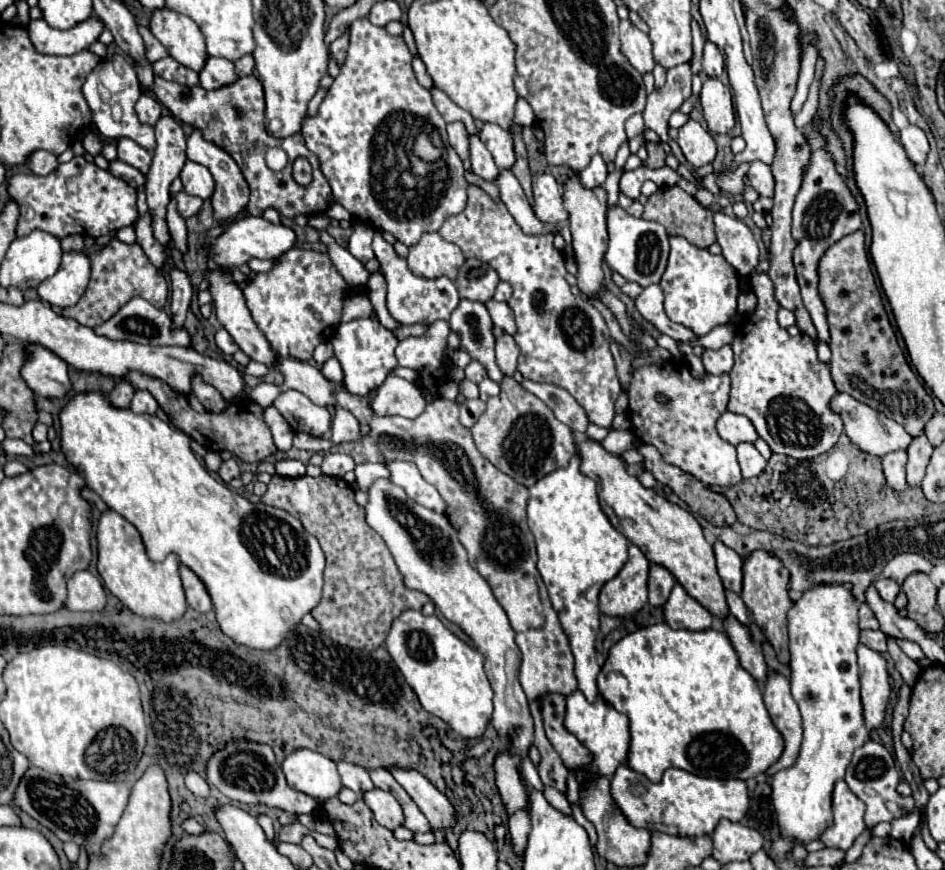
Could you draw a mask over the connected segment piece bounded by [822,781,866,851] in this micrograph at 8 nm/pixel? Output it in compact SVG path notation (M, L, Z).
M838 781L834 787L834 825L822 835L826 847L850 849L854 839L866 829L864 811L866 805L848 789L844 781Z

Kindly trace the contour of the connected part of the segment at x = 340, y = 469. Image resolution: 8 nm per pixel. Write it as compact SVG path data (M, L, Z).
M326 453L324 455L324 463L322 463L322 473L330 475L330 477L344 477L348 471L354 469L354 459L350 455L332 455Z

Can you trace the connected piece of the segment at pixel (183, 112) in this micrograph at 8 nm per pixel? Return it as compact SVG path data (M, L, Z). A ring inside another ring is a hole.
M156 75L152 91L156 99L162 105L166 105L178 121L190 127L198 127L208 141L214 141L218 147L222 147L226 153L234 157L234 161L242 169L248 181L248 187L250 187L250 201L248 201L250 215L262 215L268 207L272 207L280 215L288 219L296 219L298 215L312 217L318 213L326 213L326 209L332 205L332 189L324 173L320 171L318 157L306 149L302 135L296 133L288 139L276 139L266 131L264 127L264 91L262 91L262 83L258 77L254 75L240 77L236 83L228 87L206 91L202 87L178 85L174 81L166 81ZM270 147L282 147L284 151L288 151L288 165L282 171L268 169L264 155ZM296 157L306 157L314 167L314 181L308 187L298 185L292 177L292 163Z

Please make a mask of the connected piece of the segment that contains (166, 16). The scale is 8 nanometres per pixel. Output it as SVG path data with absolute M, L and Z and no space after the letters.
M158 9L152 15L150 31L180 65L194 69L196 73L204 69L208 59L204 35L190 17L174 13L172 9Z

